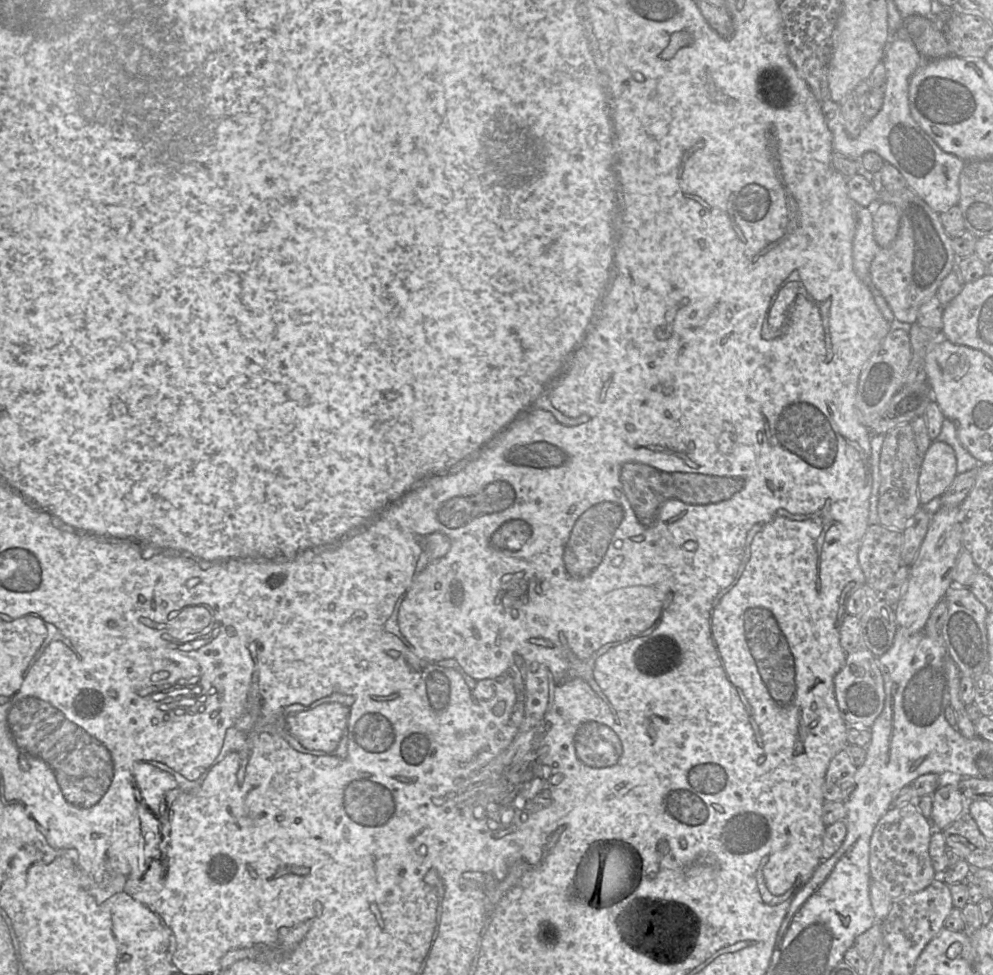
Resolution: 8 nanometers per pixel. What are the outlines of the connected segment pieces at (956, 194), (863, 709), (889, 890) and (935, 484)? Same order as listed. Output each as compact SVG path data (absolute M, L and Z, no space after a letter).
M912 40L894 41L885 53L886 69L884 100L880 111L866 123L859 136L851 139L844 128L841 106L830 98L822 102L821 110L832 134L834 152L860 159L867 152L875 152L893 165L905 178L908 187L935 212L941 214L957 205L960 200L959 179L965 161L943 151L915 122L909 107L909 82L922 65L923 58Z
M861 647L847 653L842 669L834 677L834 691L840 714L849 727L870 728L884 707L884 680L878 657Z
M917 802L890 808L878 821L870 841L870 872L892 900L923 890L935 879L929 855L934 830L931 821L919 811Z
M932 441L922 458L918 495L922 505L942 496L957 475L953 448L942 441Z

